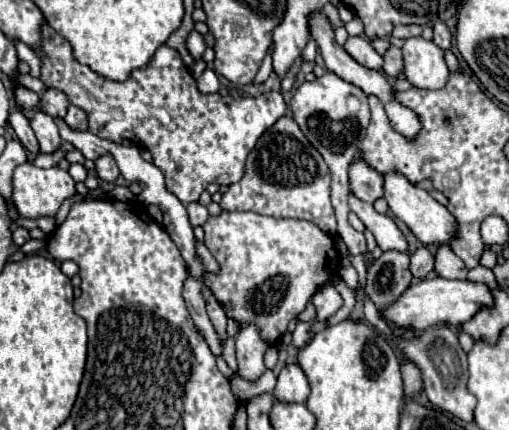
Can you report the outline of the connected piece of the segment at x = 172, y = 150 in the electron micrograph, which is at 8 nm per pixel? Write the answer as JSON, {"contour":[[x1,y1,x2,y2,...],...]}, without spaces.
{"contour":[[48,23,42,27,42,75,40,79,58,91,64,91,68,101,76,107,80,107,88,117,88,131,114,141,130,141,140,149,148,149,154,157,154,165,162,169,166,177,166,189,180,199,182,205,188,205,192,201,198,201,200,193,206,189,208,183,218,185,232,185,240,181,244,175,244,161,246,155,254,149,258,137,270,129,282,115,286,113,286,103,282,99,282,93,270,91,260,97,240,97,234,99,226,95,212,93,202,95,196,89,194,77,188,73,186,65,182,63,182,57,176,49,162,45,150,59,150,63,142,69,134,69,126,81,108,81,100,77,98,73,92,73,86,65,78,63,72,55,72,45,58,35]]}

